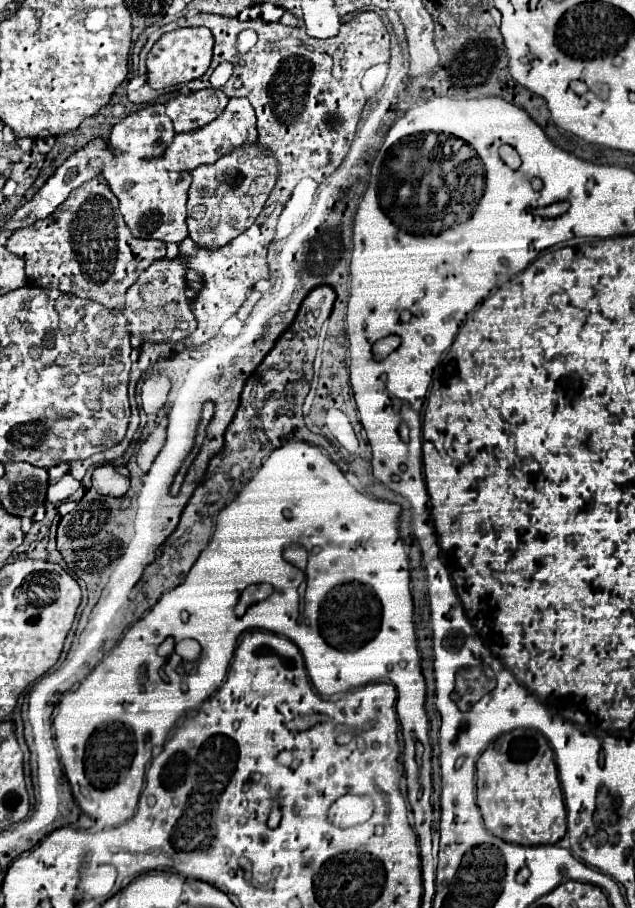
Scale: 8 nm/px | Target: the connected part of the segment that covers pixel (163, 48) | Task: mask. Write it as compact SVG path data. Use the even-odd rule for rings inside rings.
M182 27L162 35L148 53L148 85L152 89L164 89L178 83L188 83L192 79L202 77L212 61L214 37L206 27Z

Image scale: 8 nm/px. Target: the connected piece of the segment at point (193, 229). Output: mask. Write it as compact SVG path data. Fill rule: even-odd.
M242 145L234 149L234 153L220 157L214 165L194 169L192 177L188 191L188 231L194 243L216 249L238 237L254 223L276 183L278 163L266 149L260 149L258 145Z

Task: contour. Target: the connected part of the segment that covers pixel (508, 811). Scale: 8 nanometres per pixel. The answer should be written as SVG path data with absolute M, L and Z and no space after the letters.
M514 729L488 745L478 759L478 807L486 829L508 843L554 845L566 835L566 807L552 747L534 729Z

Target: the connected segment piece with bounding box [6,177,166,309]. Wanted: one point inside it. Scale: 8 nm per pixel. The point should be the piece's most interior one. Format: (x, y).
(84, 247)

